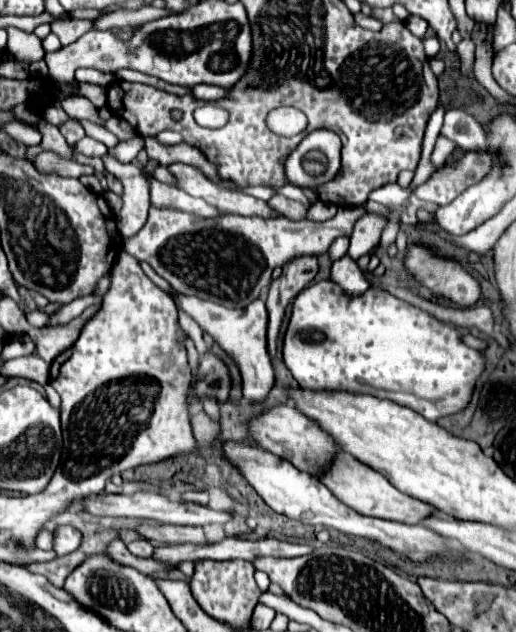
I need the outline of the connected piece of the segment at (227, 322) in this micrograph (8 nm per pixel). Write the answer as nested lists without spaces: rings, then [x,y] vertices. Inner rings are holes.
[[[180,294],[174,298],[174,304],[186,312],[188,316],[192,316],[200,328],[212,336],[212,340],[236,362],[236,366],[240,368],[242,374],[242,388],[244,388],[244,396],[248,400],[264,400],[274,384],[274,372],[272,372],[272,364],[270,364],[270,356],[266,350],[266,326],[268,326],[268,314],[266,314],[266,306],[262,300],[252,302],[250,306],[246,306],[244,310],[238,308],[226,308],[220,306],[216,302],[208,302],[208,300],[200,300],[200,298],[192,298],[186,294]]]

